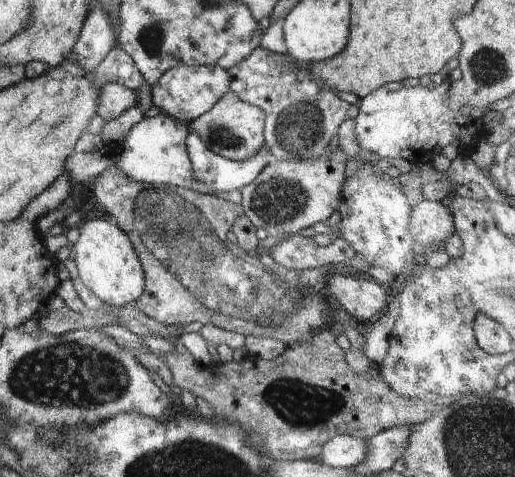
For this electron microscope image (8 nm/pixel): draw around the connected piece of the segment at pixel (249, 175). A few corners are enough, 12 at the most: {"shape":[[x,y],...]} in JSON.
{"shape":[[193,130],[194,176],[214,192],[248,186],[273,160],[266,146],[245,161],[221,157]]}

